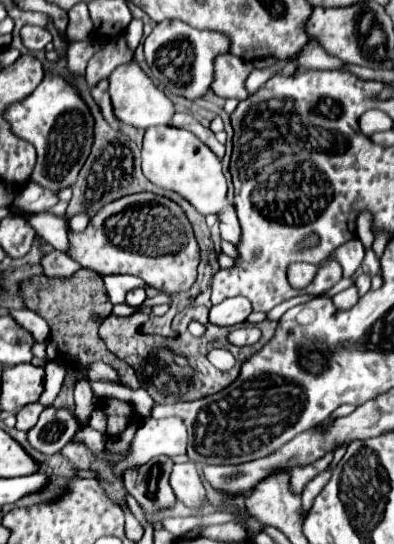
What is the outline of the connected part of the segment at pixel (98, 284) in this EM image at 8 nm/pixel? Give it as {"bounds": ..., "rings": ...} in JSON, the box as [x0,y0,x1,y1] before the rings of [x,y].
{"bounds":[23,268,139,389],"rings":[[[82,268],[79,273],[75,273],[71,279],[49,279],[49,277],[41,277],[41,279],[31,279],[29,283],[25,283],[23,295],[25,295],[25,303],[31,311],[35,311],[37,315],[41,315],[49,327],[51,327],[51,339],[59,345],[59,357],[67,363],[67,365],[89,365],[93,361],[105,361],[109,365],[113,365],[119,375],[121,381],[131,387],[131,389],[139,389],[139,379],[135,375],[135,371],[121,359],[117,359],[101,341],[101,337],[97,335],[99,325],[91,321],[91,315],[101,315],[107,317],[113,309],[107,289],[101,281],[101,277],[97,273],[93,273],[91,269]]]}

